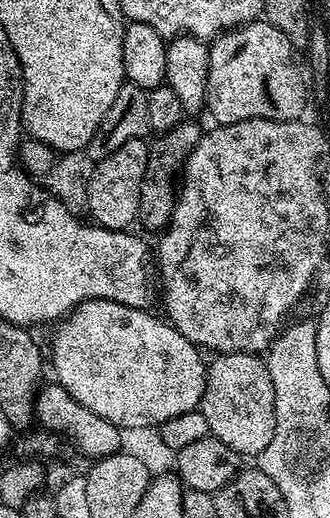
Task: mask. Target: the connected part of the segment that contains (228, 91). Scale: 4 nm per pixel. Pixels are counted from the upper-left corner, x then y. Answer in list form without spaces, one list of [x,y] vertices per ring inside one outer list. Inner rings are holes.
[[[265,19],[239,25],[220,34],[211,42],[208,50],[210,55],[210,71],[208,72],[207,112],[212,112],[216,125],[242,123],[246,119],[270,119],[271,121],[294,121],[305,116],[304,108],[308,105],[308,89],[304,86],[304,77],[296,66],[297,50],[290,39],[276,26]]]

